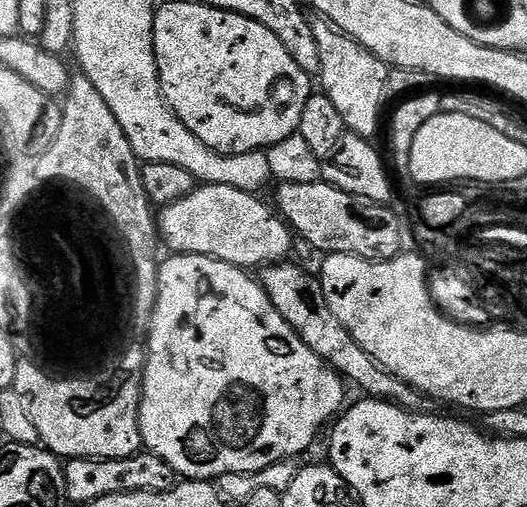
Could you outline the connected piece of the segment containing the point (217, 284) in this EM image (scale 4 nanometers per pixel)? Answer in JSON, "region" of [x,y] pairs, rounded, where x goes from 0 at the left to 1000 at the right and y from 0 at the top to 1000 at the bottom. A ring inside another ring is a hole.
{"region":[[[332,499],[323,507],[326,511],[311,509],[302,521],[302,576],[275,659],[279,718],[271,722],[271,781],[264,785],[264,844],[271,882],[285,895],[306,901],[306,909],[319,913],[334,939],[355,949],[414,949],[427,933],[488,933],[495,925],[510,925],[510,917],[526,917],[535,905],[573,899],[573,890],[596,878],[605,848],[613,840],[619,844],[653,809],[651,785],[660,765],[651,742],[639,738],[609,704],[602,704],[602,696],[594,696],[579,673],[571,673],[541,625],[518,609],[518,594],[510,594],[497,560],[482,548],[476,552],[463,529],[444,527],[395,503]]]}

